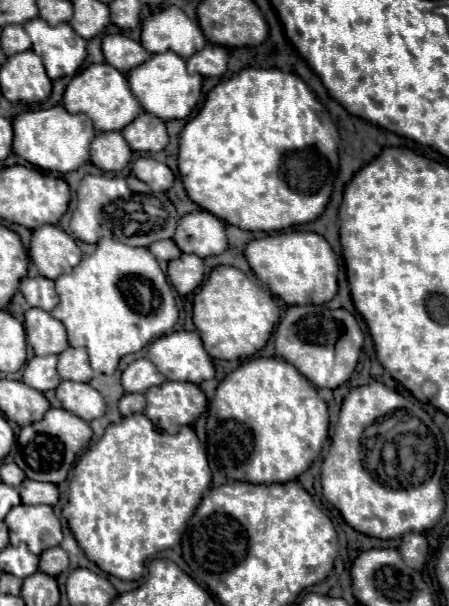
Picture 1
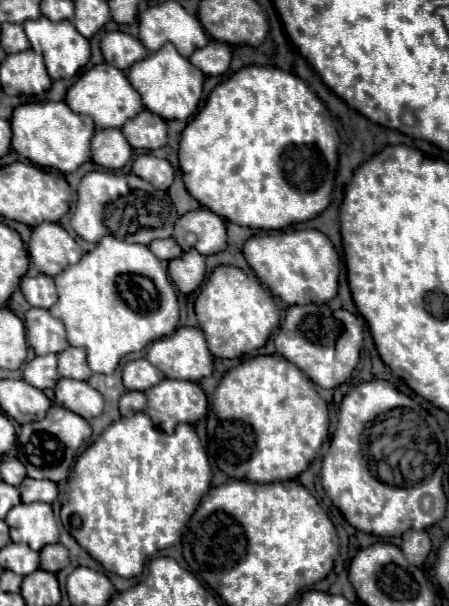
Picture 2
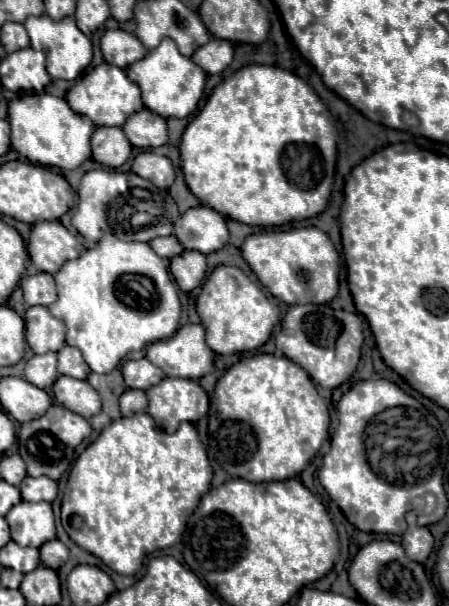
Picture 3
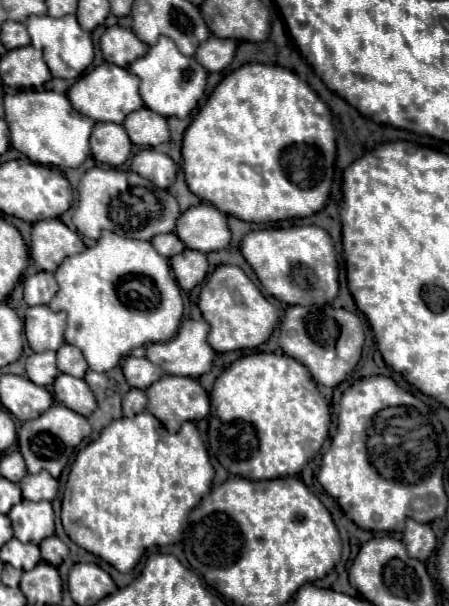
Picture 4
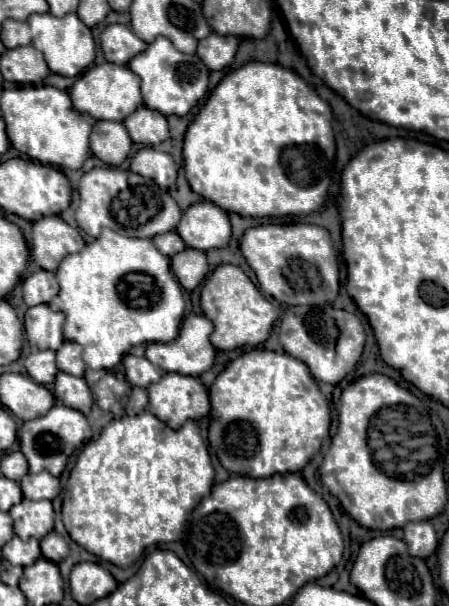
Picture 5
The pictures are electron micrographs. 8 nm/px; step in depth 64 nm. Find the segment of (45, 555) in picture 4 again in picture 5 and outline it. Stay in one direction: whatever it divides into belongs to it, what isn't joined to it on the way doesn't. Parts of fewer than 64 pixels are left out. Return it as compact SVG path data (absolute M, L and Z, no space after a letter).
M50 532L40 540L40 550L42 550L42 556L54 564L62 562L68 556L68 544L56 532Z

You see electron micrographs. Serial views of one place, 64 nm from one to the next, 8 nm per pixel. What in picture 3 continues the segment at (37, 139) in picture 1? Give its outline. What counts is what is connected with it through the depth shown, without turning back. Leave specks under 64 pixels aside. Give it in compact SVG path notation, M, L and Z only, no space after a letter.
M52 94L16 98L8 106L8 122L12 126L12 148L32 164L76 170L90 158L90 136L96 126L90 118L74 112L64 98Z

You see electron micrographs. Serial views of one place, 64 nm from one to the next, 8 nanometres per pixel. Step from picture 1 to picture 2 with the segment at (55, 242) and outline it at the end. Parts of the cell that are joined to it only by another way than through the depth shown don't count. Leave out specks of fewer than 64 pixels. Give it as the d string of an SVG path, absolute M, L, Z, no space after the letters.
M44 222L32 230L27 251L32 264L46 276L56 276L82 258L76 240L60 226Z

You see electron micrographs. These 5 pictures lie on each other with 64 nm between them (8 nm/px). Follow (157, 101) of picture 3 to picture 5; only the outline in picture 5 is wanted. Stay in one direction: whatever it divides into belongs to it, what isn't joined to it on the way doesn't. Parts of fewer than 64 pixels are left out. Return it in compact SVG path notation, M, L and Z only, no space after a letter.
M158 36L144 52L140 52L140 56L134 56L128 64L128 68L132 72L136 72L142 80L142 98L144 104L164 116L176 114L176 116L186 116L196 104L198 100L202 100L206 96L208 90L208 68L204 68L204 64L200 64L200 58L196 54L182 54L174 48L174 44L164 38Z

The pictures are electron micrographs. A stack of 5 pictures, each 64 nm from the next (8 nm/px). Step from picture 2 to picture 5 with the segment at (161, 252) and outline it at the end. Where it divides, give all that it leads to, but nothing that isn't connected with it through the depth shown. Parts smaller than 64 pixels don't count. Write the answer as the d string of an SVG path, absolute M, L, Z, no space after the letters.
M172 230L172 232L166 232L166 234L160 234L160 236L154 236L152 242L156 244L156 248L164 254L164 256L174 256L178 252L182 252L186 248L184 240L180 240L180 236Z

